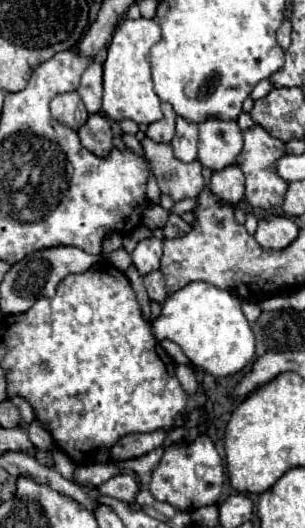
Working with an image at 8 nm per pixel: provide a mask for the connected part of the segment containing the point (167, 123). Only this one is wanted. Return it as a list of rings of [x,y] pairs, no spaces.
[[[162,103],[162,113],[164,113],[164,117],[162,117],[160,121],[148,125],[146,135],[148,135],[152,141],[158,141],[158,143],[170,143],[172,137],[174,137],[176,113],[174,113],[174,109],[172,109],[170,103]]]

